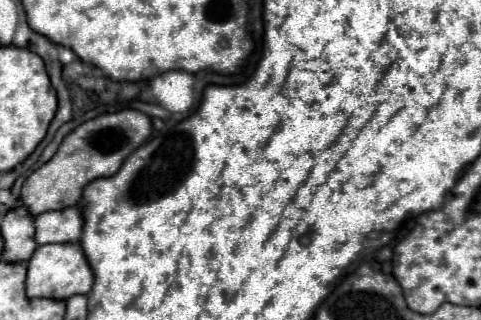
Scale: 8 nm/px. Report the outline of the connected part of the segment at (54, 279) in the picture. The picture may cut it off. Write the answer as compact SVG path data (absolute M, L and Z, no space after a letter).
M79 243L65 245L41 245L27 261L25 293L27 299L59 299L65 301L73 295L87 295L93 287L93 271L81 251Z

